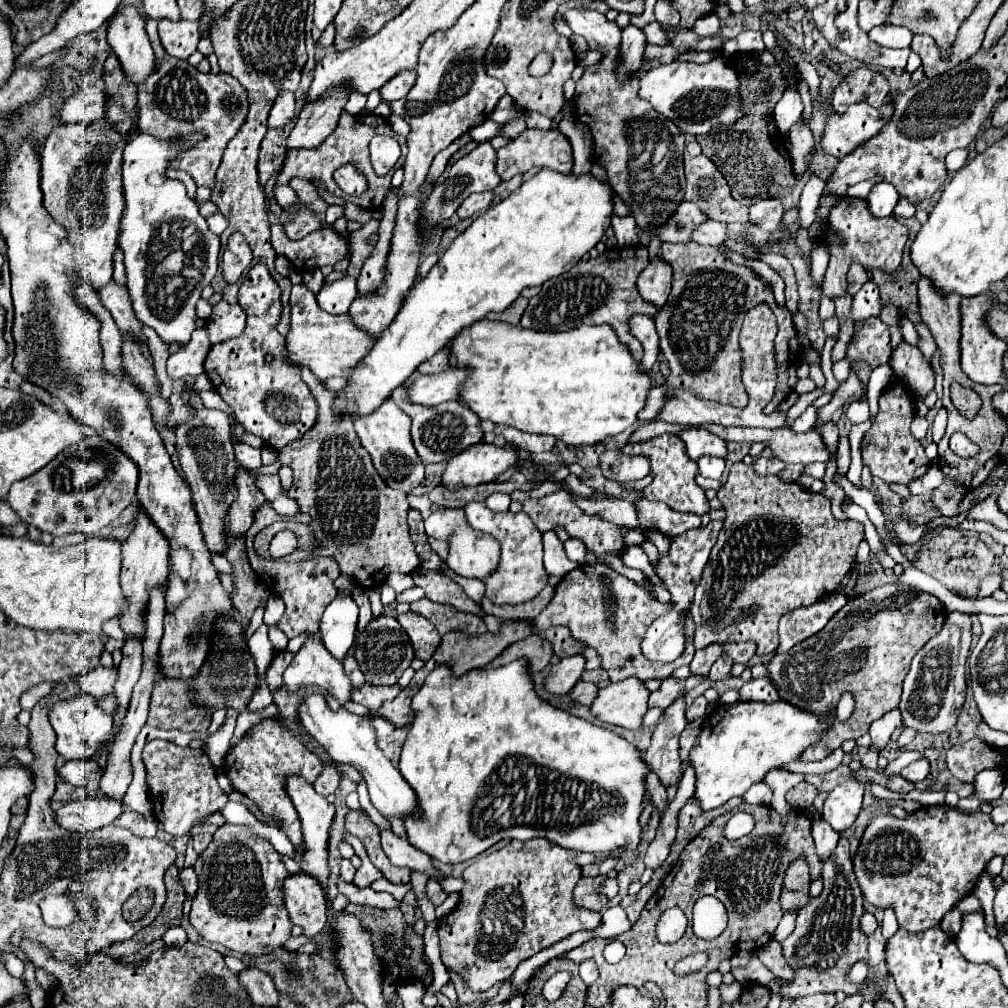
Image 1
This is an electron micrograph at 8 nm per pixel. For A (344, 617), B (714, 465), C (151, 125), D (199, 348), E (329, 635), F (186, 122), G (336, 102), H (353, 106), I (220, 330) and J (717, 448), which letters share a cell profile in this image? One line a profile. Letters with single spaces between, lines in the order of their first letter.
A E
B
C F
D
G
H
I
J

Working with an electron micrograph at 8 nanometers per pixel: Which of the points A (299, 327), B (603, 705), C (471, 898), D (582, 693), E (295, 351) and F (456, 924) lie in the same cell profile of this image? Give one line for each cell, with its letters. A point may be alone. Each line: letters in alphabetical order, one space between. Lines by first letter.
A E
B
C F
D

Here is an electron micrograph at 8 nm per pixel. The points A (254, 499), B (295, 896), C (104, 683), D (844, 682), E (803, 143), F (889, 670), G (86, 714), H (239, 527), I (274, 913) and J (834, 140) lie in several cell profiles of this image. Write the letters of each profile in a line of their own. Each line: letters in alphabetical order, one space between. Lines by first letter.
A H
B
C
D F
E
G
I
J

